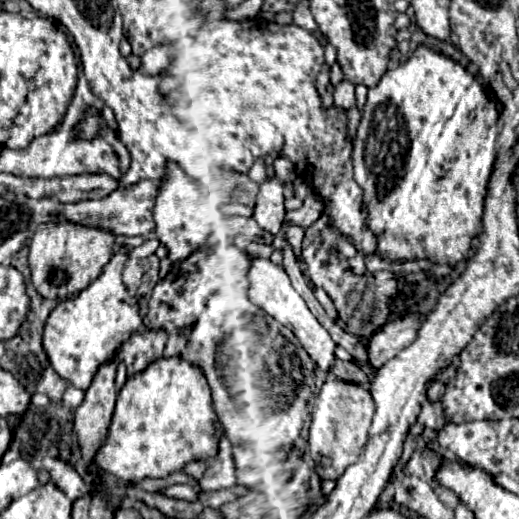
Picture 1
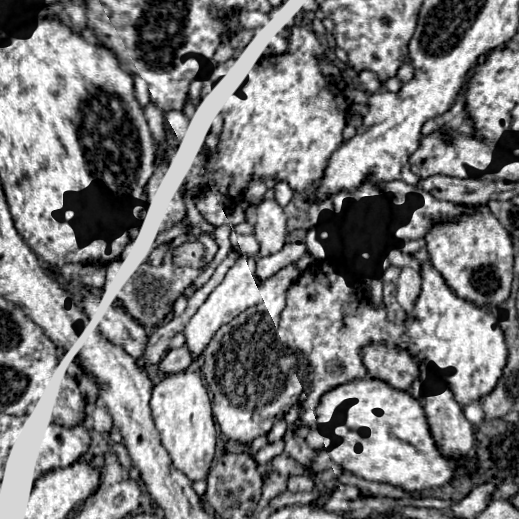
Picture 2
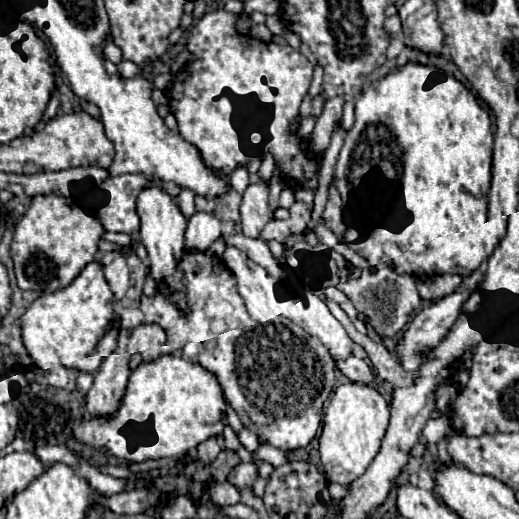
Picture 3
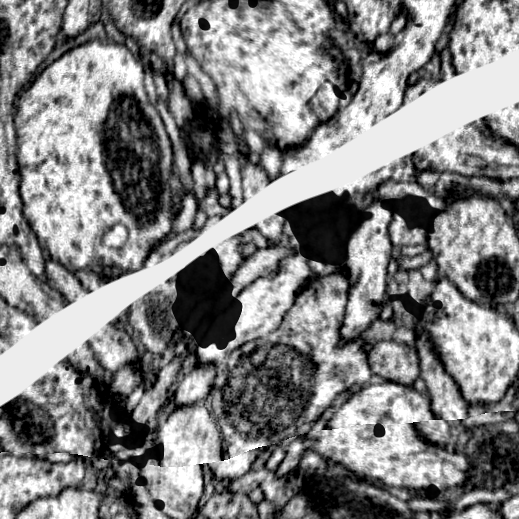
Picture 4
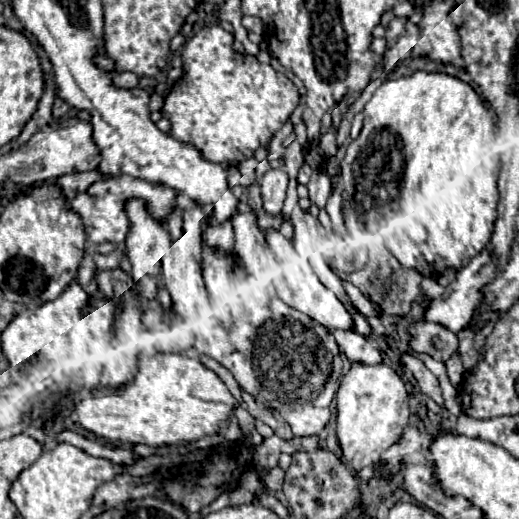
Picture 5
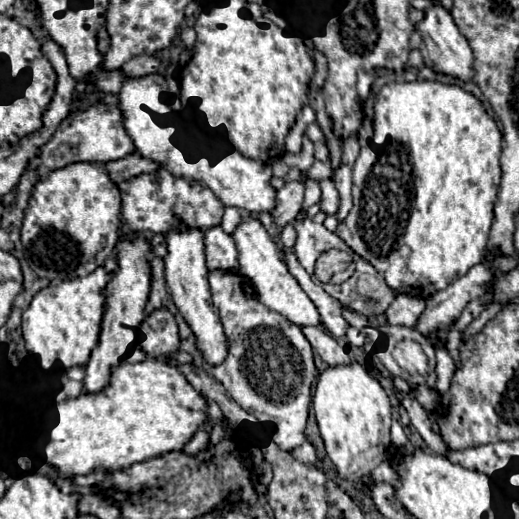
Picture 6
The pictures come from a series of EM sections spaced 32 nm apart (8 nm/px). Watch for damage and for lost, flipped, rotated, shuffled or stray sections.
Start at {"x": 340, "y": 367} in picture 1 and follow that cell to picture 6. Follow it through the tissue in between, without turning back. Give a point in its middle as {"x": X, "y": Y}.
{"x": 333, "y": 354}

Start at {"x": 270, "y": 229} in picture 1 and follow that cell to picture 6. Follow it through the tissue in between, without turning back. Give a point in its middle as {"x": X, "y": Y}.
{"x": 290, "y": 200}

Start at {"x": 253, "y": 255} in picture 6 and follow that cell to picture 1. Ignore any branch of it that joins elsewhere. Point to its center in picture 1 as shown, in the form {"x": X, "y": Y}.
{"x": 270, "y": 288}

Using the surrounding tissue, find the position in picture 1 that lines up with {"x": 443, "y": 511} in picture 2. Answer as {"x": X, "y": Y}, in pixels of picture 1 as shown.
{"x": 100, "y": 496}

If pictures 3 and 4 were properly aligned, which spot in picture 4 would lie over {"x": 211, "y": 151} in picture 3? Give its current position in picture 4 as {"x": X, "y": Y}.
{"x": 303, "y": 131}

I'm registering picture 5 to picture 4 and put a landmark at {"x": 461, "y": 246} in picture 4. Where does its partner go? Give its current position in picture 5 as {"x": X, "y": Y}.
{"x": 50, "y": 249}

